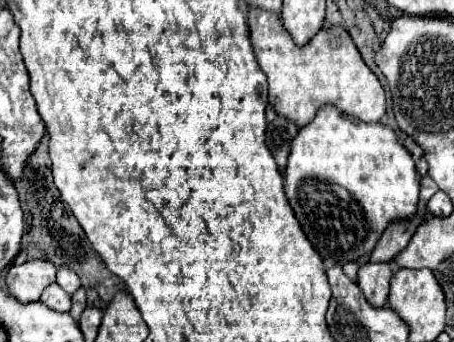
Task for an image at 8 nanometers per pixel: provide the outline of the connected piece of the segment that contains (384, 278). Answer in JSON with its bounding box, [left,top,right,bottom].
[358,263,392,309]

